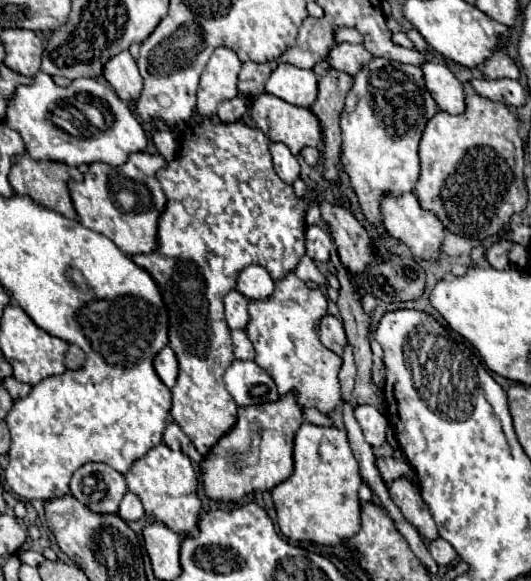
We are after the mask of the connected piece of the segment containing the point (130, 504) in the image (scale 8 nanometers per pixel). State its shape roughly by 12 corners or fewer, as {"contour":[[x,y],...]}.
{"contour":[[127,492],[117,514],[125,522],[145,516],[139,496]]}

